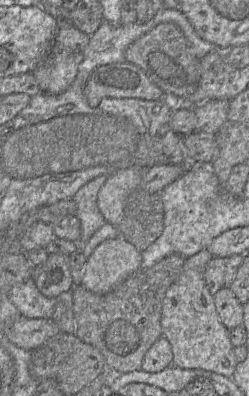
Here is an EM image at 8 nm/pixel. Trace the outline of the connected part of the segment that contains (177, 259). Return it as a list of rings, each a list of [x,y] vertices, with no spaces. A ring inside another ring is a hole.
[[[179,254],[169,255],[147,269],[140,269],[107,294],[94,294],[82,285],[73,286],[75,335],[95,347],[103,356],[108,370],[124,374],[141,370],[143,358],[149,348],[162,336],[161,315],[163,299],[168,288],[177,280],[186,258]]]

